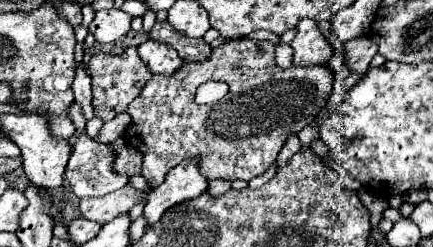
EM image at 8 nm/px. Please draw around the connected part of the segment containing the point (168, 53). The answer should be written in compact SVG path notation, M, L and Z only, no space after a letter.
M157 40L143 42L139 46L139 56L145 62L145 66L151 70L151 74L171 76L175 74L175 70L179 70L179 66L185 64L169 44L163 44Z

